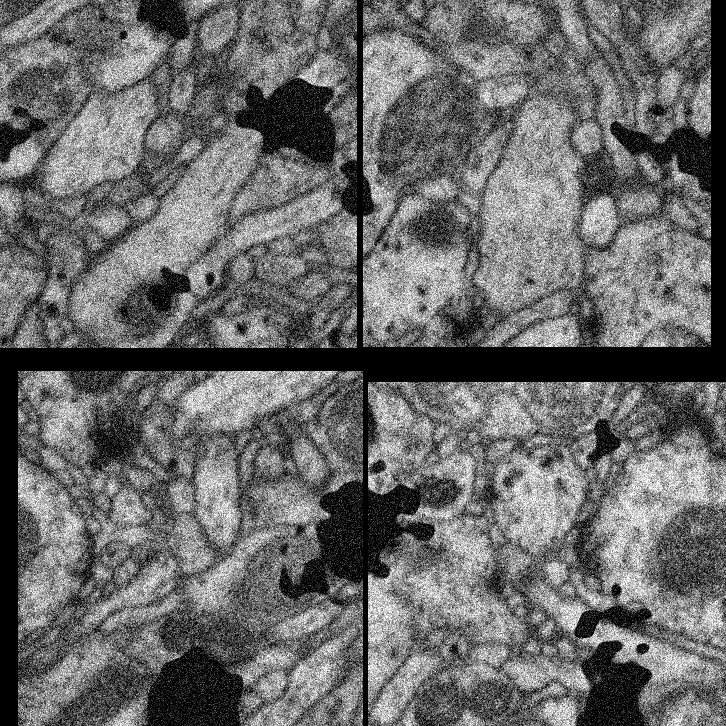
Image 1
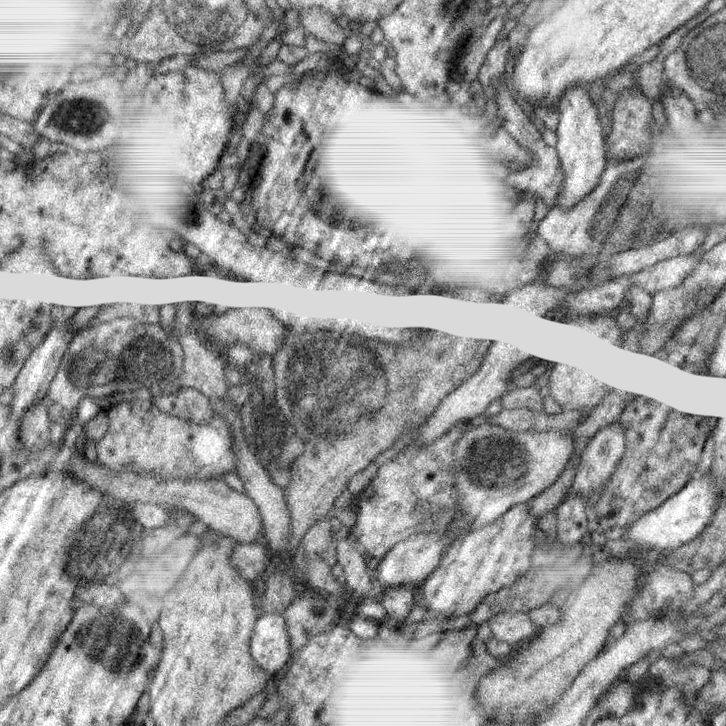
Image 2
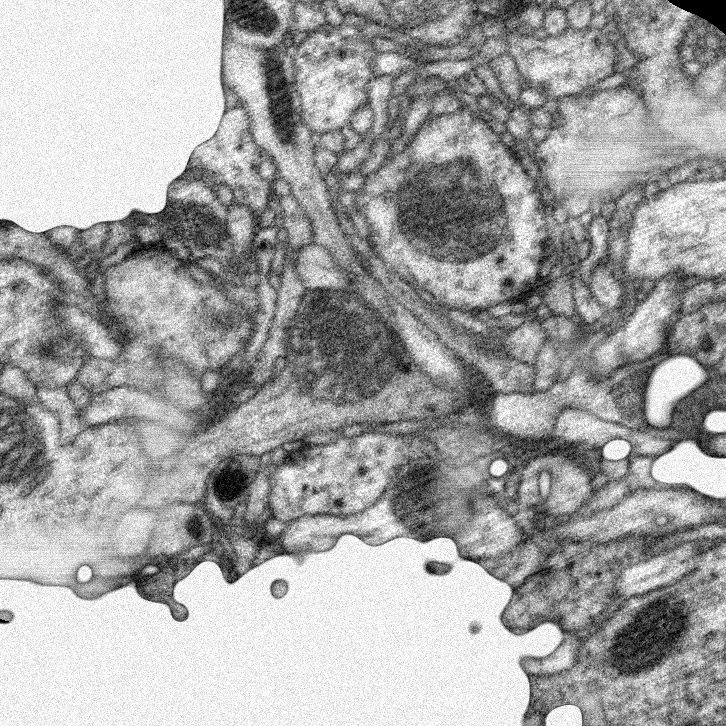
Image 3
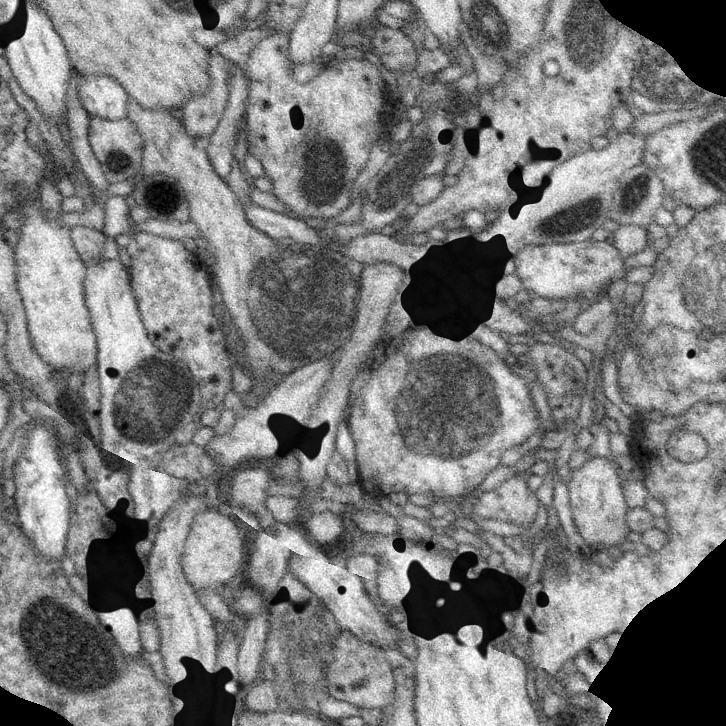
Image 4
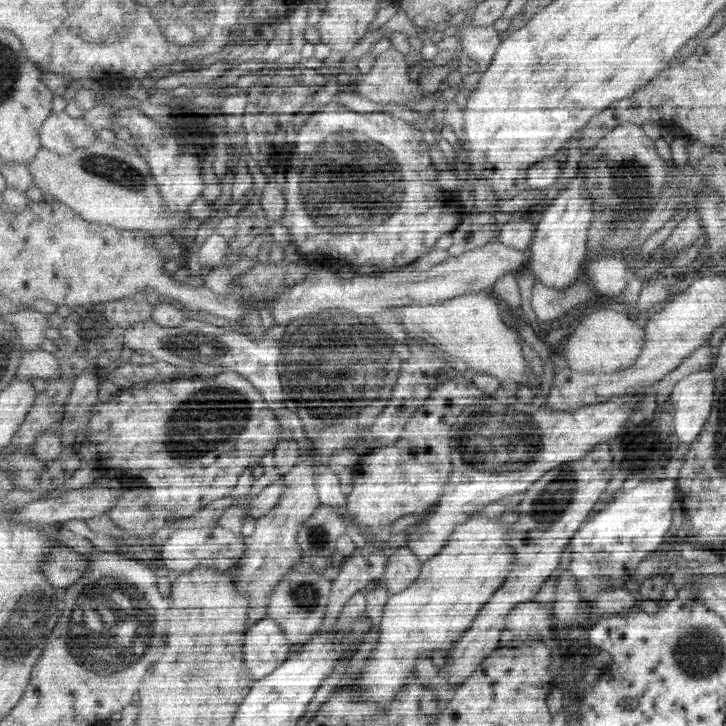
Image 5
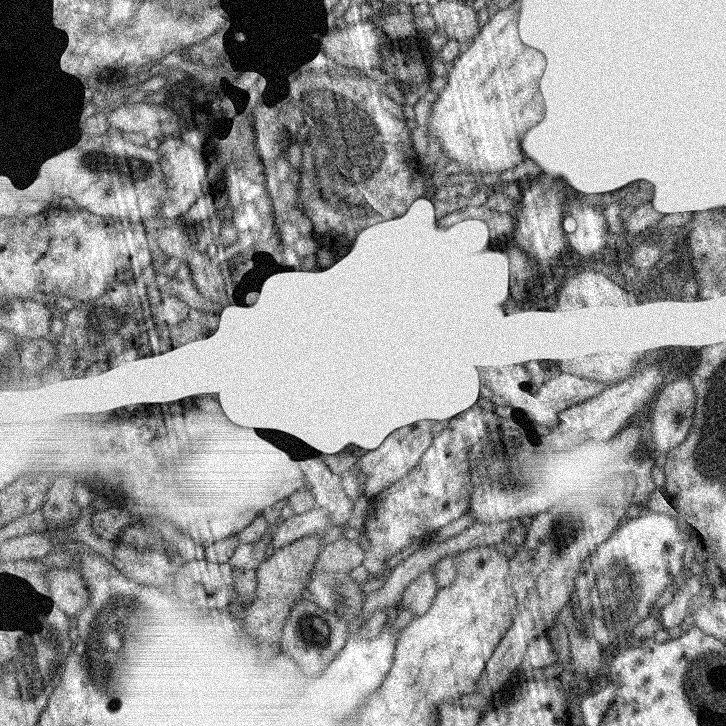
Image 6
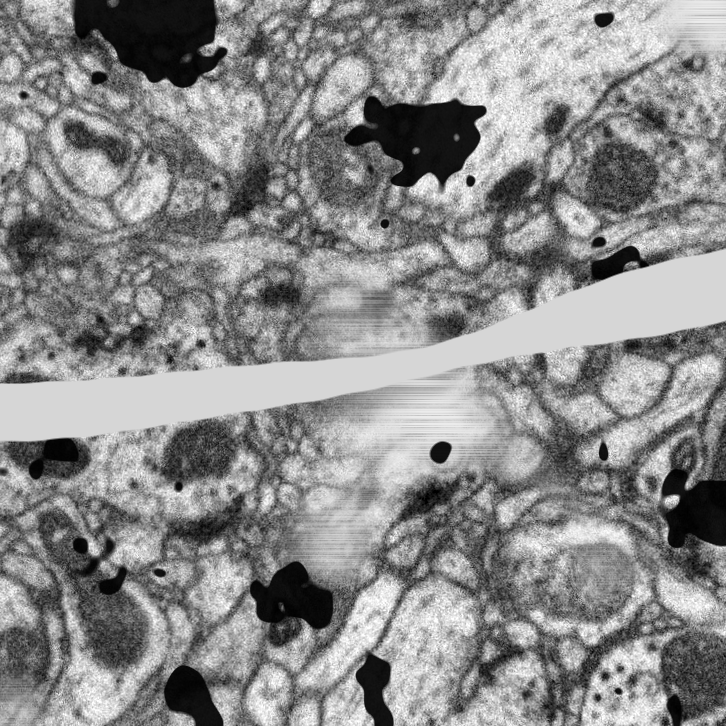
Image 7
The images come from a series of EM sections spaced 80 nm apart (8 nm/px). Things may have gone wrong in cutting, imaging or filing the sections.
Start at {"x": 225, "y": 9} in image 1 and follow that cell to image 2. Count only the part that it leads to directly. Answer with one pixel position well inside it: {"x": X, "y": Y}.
{"x": 602, "y": 455}

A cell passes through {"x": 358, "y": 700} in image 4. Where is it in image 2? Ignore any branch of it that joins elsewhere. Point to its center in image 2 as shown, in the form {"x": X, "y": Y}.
{"x": 629, "y": 138}

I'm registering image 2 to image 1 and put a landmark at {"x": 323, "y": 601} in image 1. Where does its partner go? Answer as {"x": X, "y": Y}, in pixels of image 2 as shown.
{"x": 689, "y": 226}

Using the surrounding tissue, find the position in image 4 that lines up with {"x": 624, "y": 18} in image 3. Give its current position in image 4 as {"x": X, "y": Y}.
{"x": 647, "y": 567}

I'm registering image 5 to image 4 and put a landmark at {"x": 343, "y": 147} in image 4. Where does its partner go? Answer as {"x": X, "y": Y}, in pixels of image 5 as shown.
{"x": 183, "y": 409}

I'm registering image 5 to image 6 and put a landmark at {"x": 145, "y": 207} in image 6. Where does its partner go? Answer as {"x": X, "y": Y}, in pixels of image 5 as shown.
{"x": 133, "y": 213}

